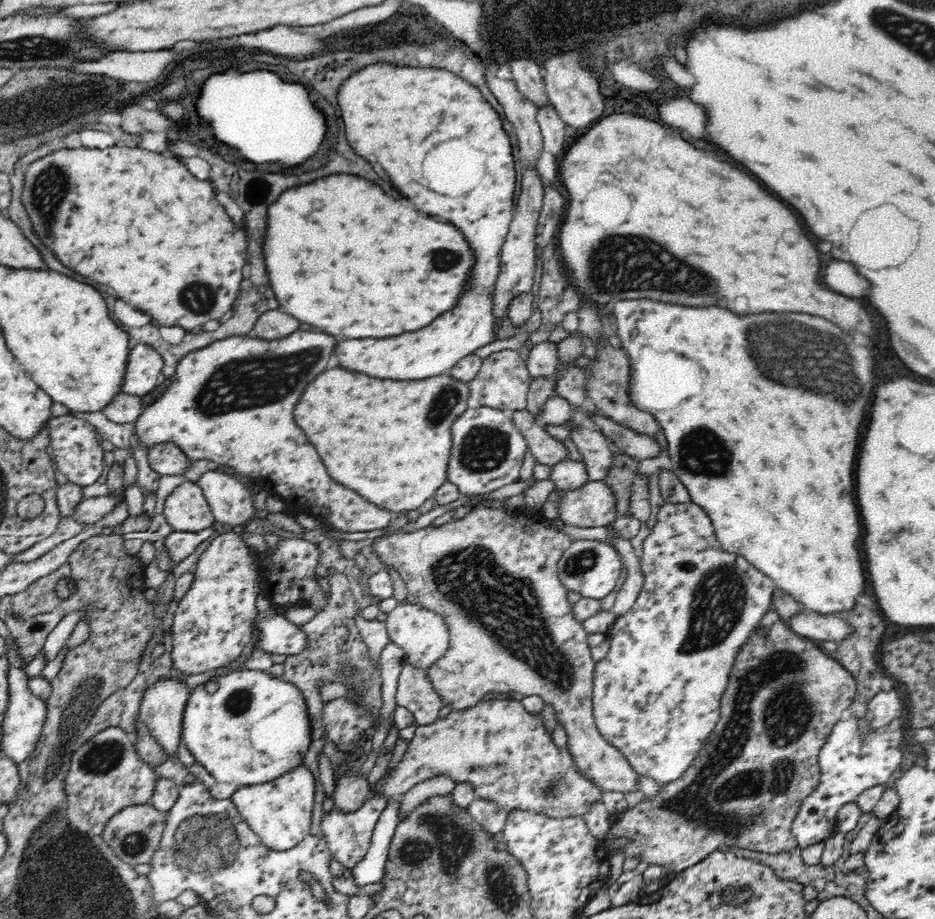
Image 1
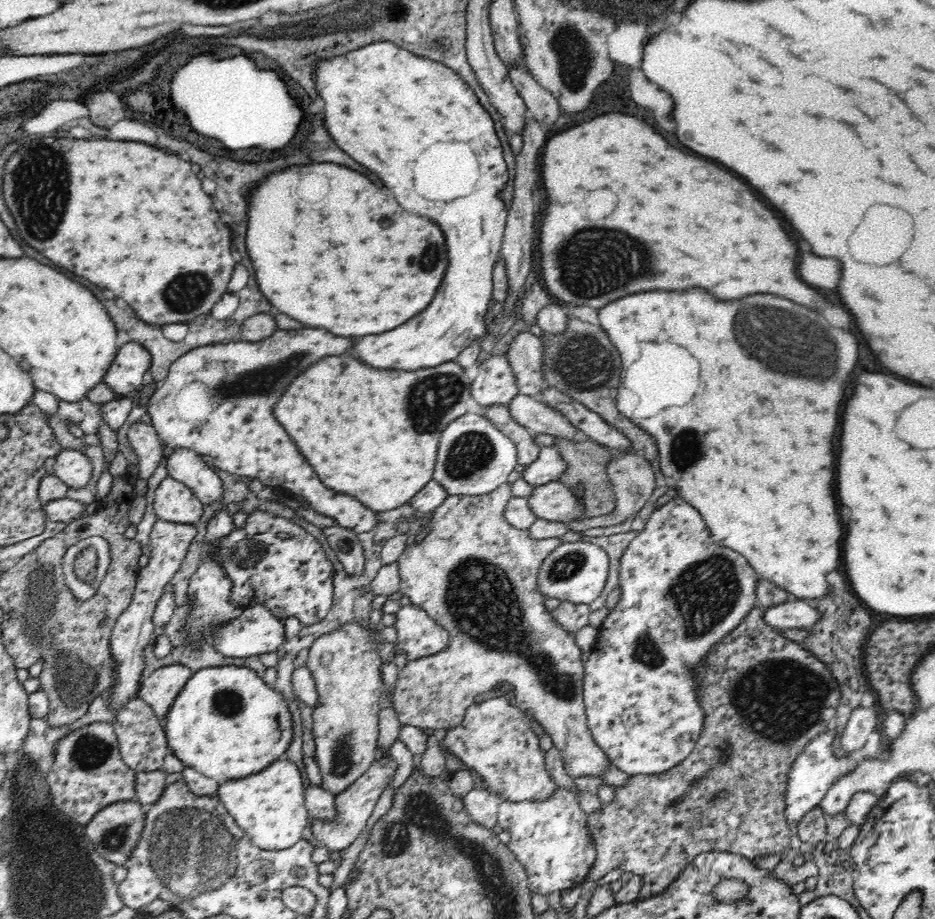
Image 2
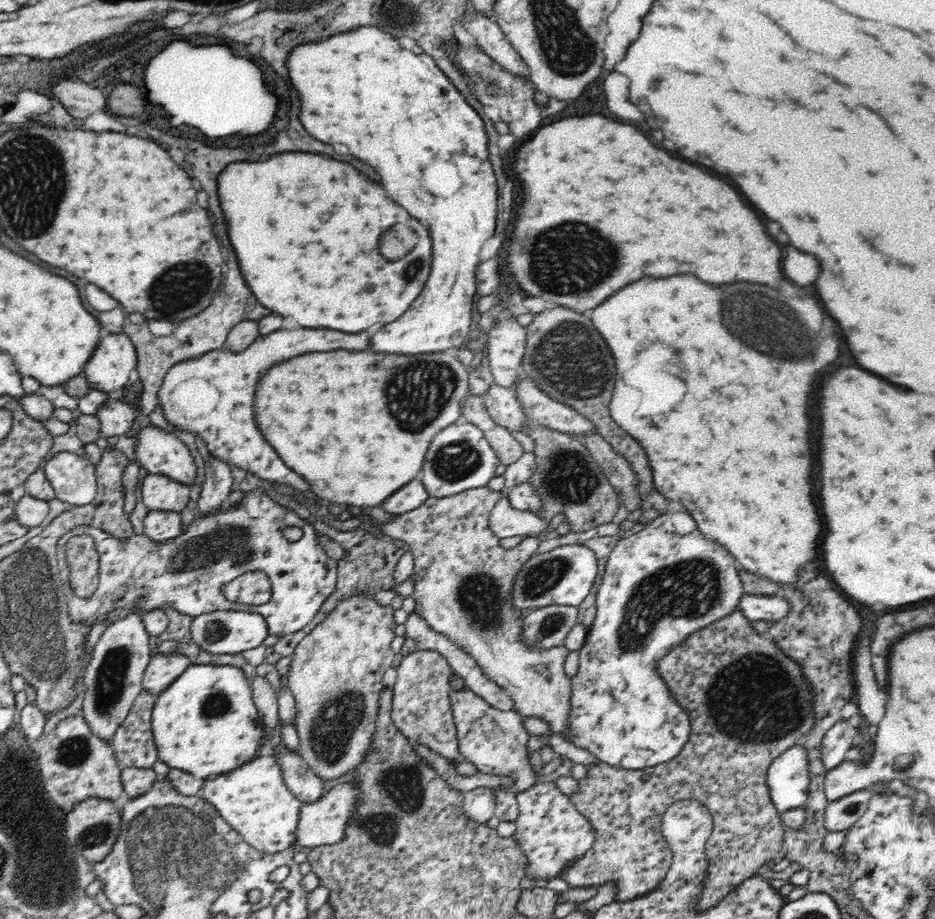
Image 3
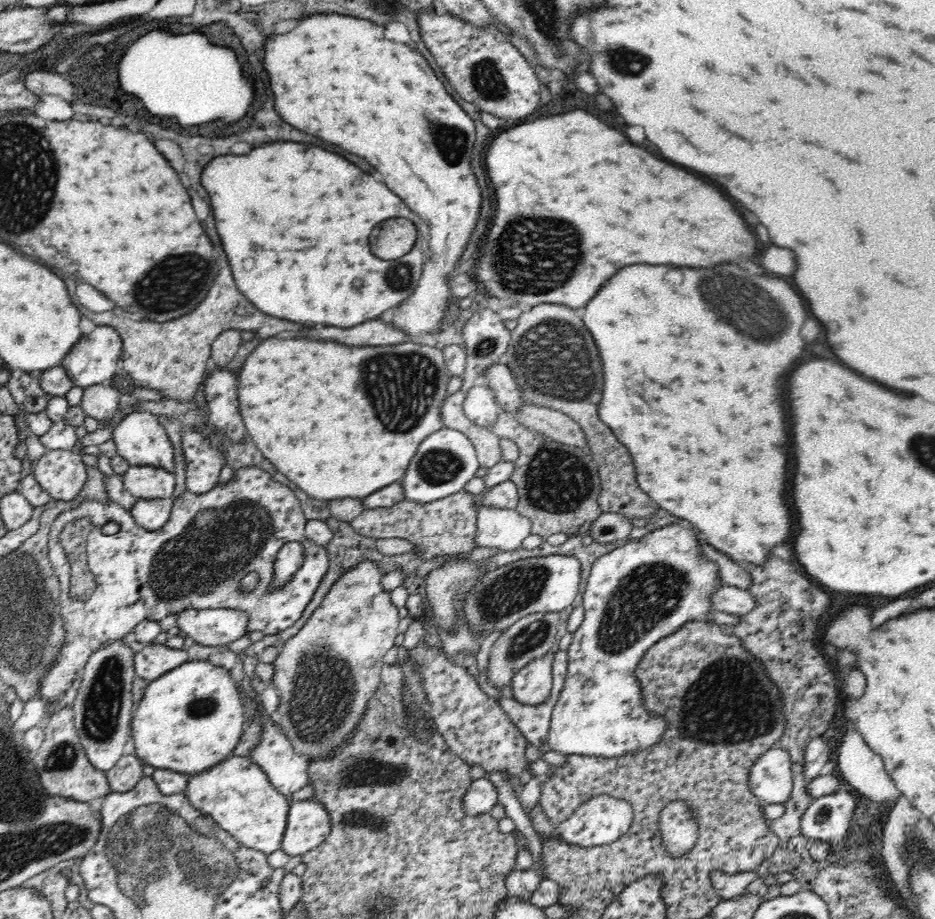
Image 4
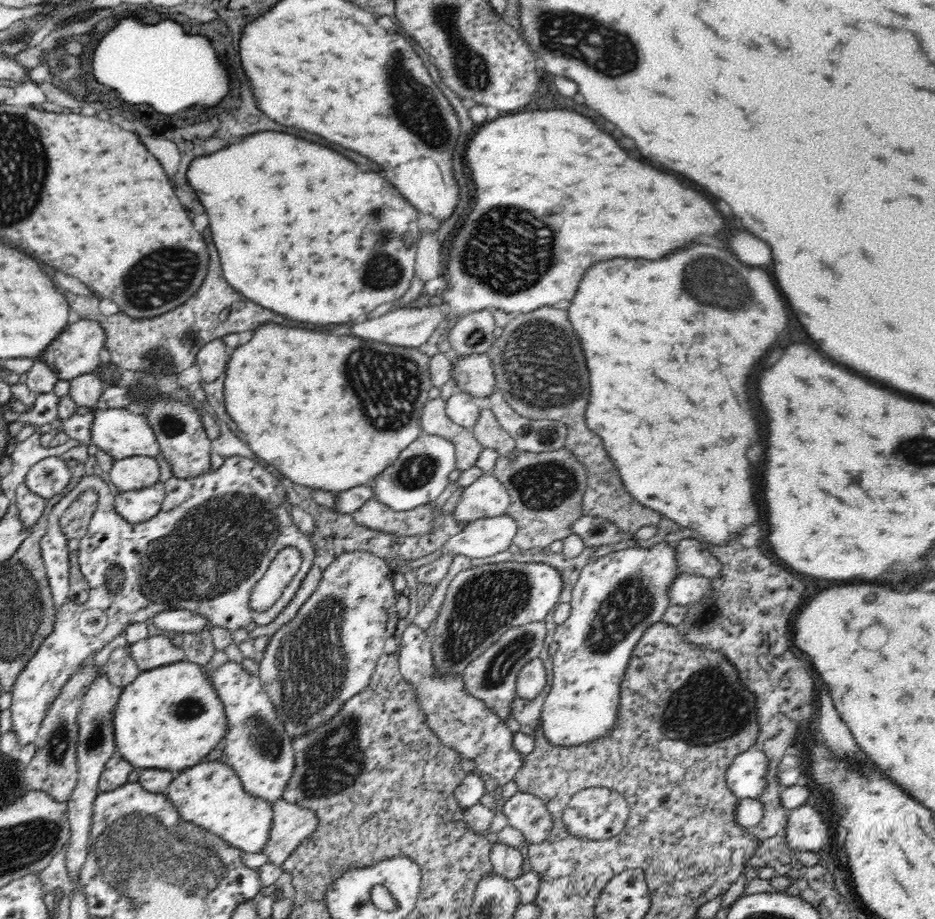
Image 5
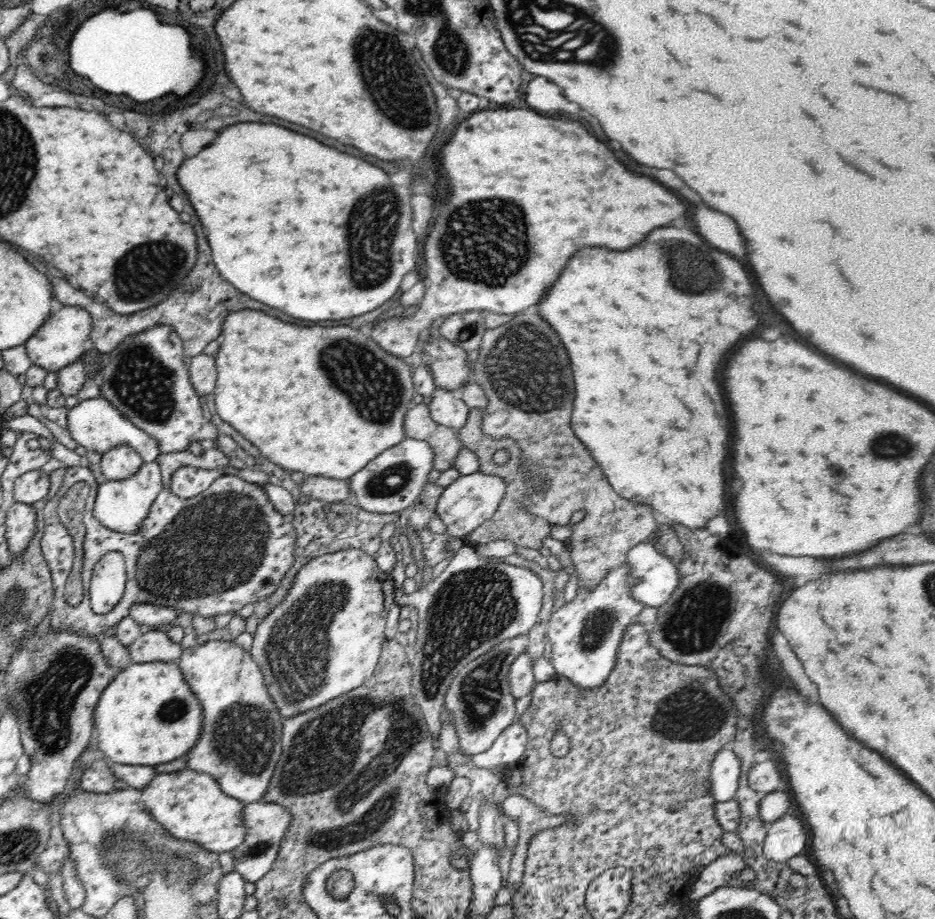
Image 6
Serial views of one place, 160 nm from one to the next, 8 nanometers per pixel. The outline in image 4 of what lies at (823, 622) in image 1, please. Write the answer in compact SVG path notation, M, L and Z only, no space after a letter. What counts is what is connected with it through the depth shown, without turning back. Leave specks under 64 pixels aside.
M723 585L716 588L716 592L712 592L712 594L710 600L712 609L724 612L724 614L741 616L756 607L755 599L746 589Z

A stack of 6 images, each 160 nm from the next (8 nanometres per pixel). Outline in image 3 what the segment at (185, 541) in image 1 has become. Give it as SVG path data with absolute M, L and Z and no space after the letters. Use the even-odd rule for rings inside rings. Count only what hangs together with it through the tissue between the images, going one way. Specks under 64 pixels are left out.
M149 510L143 520L144 533L152 541L168 541L181 534L183 522L179 513ZM130 614L128 618L118 619L108 627L90 654L90 662L84 670L82 685L84 697L80 715L88 725L88 732L107 746L112 747L112 737L124 722L136 696L143 688L144 668L148 666L153 639L142 623L139 614Z

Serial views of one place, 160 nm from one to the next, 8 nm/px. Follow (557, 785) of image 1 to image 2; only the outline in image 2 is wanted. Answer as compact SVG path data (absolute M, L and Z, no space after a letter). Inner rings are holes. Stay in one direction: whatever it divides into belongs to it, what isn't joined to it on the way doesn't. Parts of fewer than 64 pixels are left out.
M506 695L490 698L480 703L472 703L466 709L464 720L455 728L445 733L444 746L468 766L478 772L490 791L503 800L522 802L524 800L544 800L556 792L556 783L544 767L545 753L540 749L539 737L534 734L531 719L516 705L508 703ZM378 758L371 767L350 784L340 794L334 794L334 805L336 805L336 816L332 820L310 817L310 828L312 836L325 846L329 851L344 850L348 848L356 838L365 830L367 820L370 818L380 794L384 792L386 784L392 780L396 772L396 761Z

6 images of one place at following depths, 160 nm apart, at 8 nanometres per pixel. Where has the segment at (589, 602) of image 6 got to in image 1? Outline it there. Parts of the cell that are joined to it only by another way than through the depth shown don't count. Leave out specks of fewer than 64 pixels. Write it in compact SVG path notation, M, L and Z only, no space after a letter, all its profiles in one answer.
M665 503L657 512L656 523L651 529L650 534L642 544L642 555L640 559L640 568L644 576L641 590L637 594L636 602L630 611L617 617L614 624L604 633L609 640L609 648L606 656L599 660L594 666L592 674L592 716L596 723L596 728L600 735L613 747L626 757L632 769L639 775L644 775L654 779L660 785L672 782L684 774L696 758L700 748L709 738L712 728L716 726L720 718L720 700L728 684L728 674L734 664L736 654L740 646L746 642L756 624L764 613L772 610L771 599L772 590L776 587L772 579L761 573L754 565L751 565L743 556L728 553L718 543L715 531L710 521L710 517L703 512L703 508L690 503Z

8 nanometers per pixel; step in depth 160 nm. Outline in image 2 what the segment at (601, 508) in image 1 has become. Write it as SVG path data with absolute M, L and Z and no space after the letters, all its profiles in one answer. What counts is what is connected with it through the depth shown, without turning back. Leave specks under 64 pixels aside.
M553 481L536 486L526 498L536 518L559 523L586 519L583 504L576 502L576 496L561 482Z

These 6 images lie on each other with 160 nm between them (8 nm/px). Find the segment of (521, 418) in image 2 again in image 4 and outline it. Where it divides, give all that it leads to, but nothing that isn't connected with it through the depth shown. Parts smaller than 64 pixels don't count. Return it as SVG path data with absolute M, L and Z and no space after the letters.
M476 383L466 392L466 398L462 400L464 416L478 426L490 427L496 422L496 416L502 409L494 399L494 393L486 384Z

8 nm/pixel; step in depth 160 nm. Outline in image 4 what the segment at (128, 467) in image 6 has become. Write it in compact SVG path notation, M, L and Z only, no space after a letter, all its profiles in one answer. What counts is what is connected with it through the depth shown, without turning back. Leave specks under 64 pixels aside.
M130 465L123 477L124 489L137 500L174 498L175 477L164 468Z

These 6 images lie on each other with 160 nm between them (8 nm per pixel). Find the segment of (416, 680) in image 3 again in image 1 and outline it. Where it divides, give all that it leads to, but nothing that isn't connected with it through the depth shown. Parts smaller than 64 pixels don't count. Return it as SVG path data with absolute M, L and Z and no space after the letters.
M472 504L472 510L464 517L444 523L438 528L422 528L422 530L413 533L400 533L394 536L384 536L380 542L376 542L375 552L381 558L384 566L392 566L394 570L400 572L400 576L404 581L407 592L418 600L418 605L426 610L432 610L442 616L446 627L448 627L448 635L450 635L450 646L448 650L428 668L426 671L426 679L432 683L436 695L440 697L440 708L449 705L451 711L463 711L473 706L484 698L484 694L488 692L493 694L509 694L511 691L520 692L523 696L540 695L540 699L544 704L551 706L554 713L554 718L557 725L564 728L566 736L568 737L568 753L578 769L578 773L582 773L588 781L594 783L600 790L612 792L630 792L636 790L636 778L639 774L632 769L630 763L626 761L626 757L620 753L616 748L613 748L604 738L600 735L599 730L596 728L594 717L592 716L592 674L594 674L594 666L597 662L592 659L590 655L590 646L586 642L587 632L583 627L583 623L572 619L573 606L568 604L566 600L566 589L560 583L558 575L556 575L556 564L562 552L572 545L571 538L563 532L554 532L549 528L548 518L545 518L538 510L524 510L520 512L510 512L509 510L502 510L500 506L480 506Z

